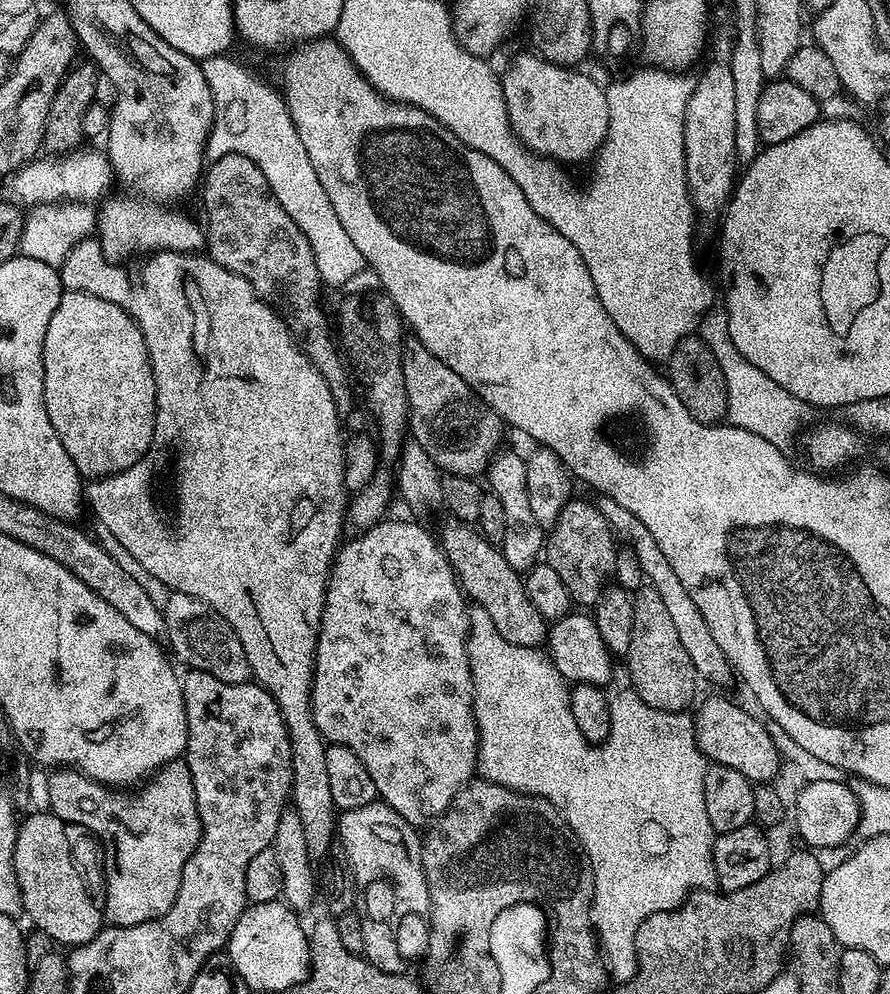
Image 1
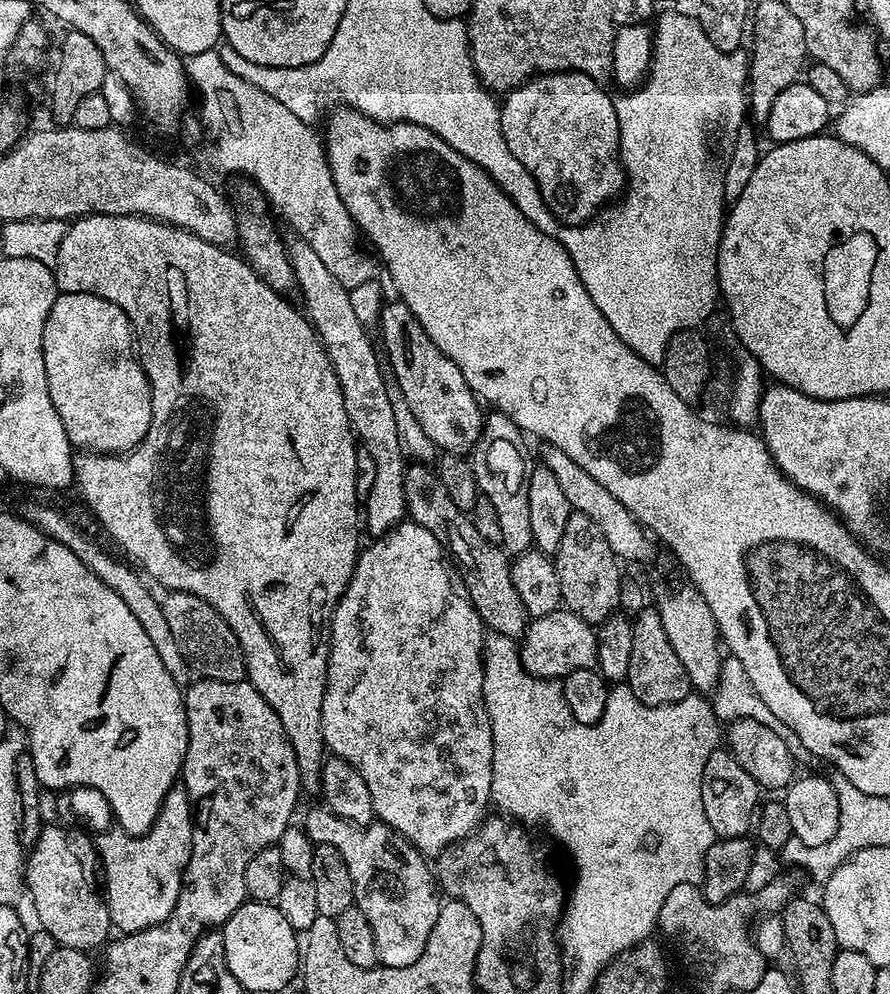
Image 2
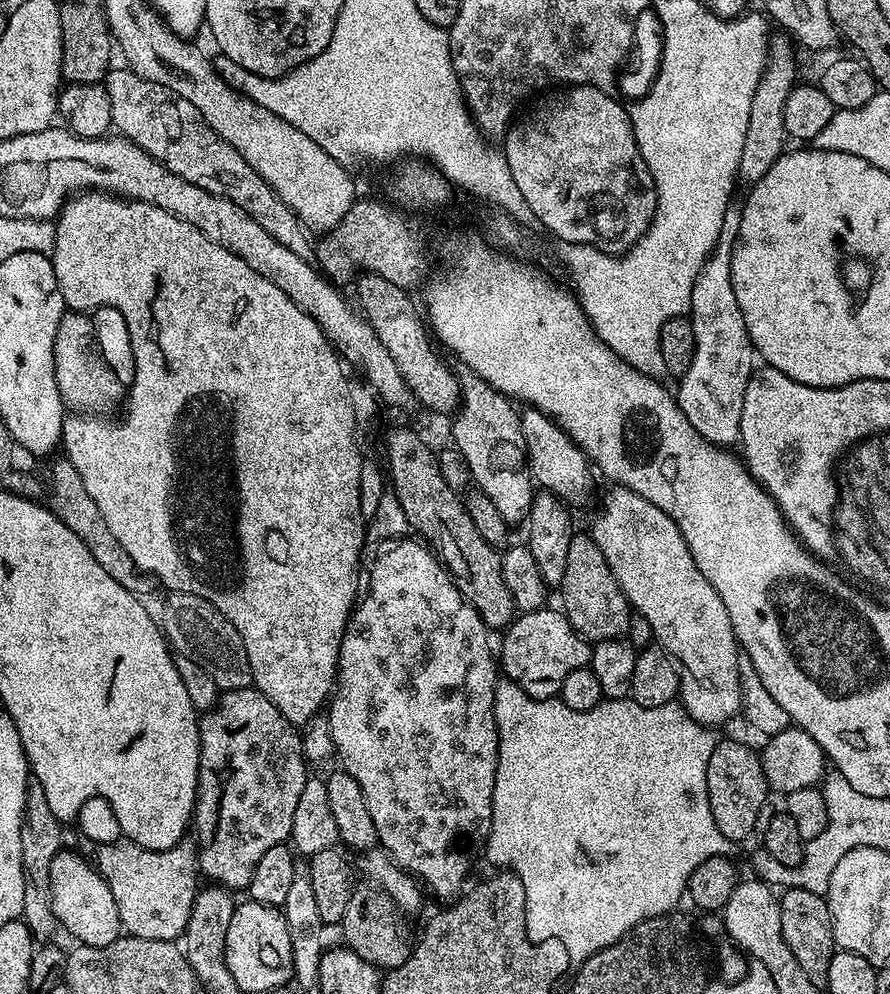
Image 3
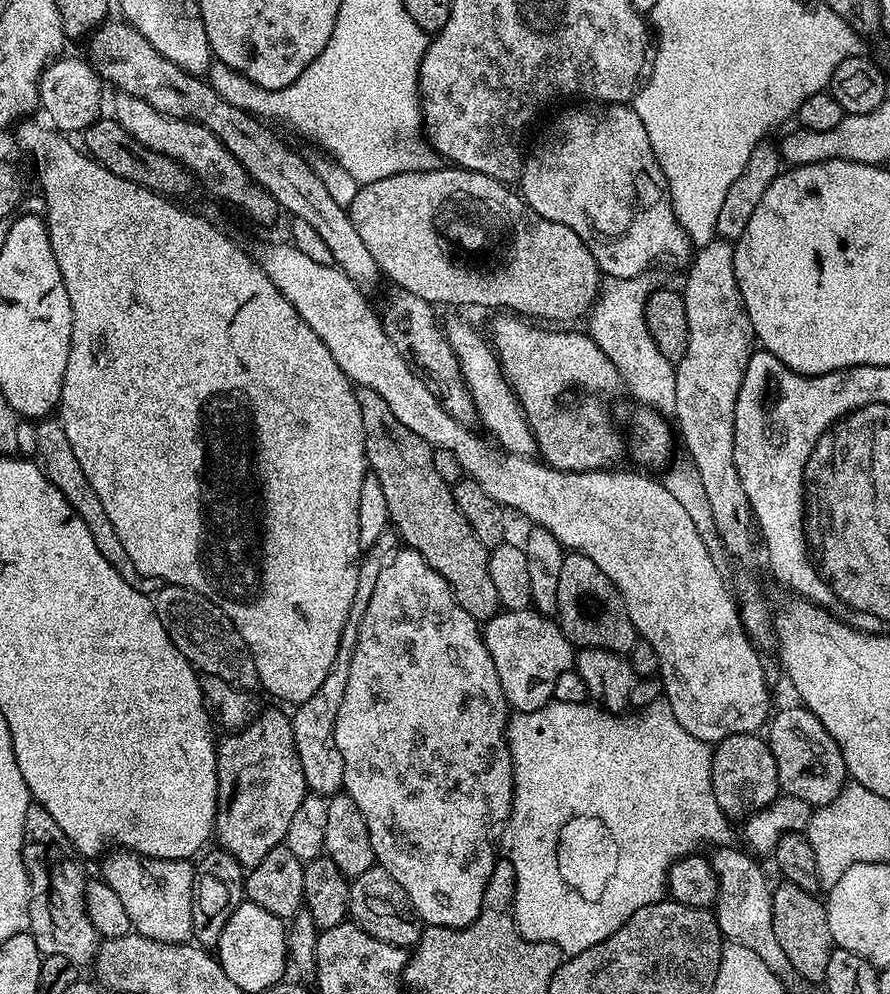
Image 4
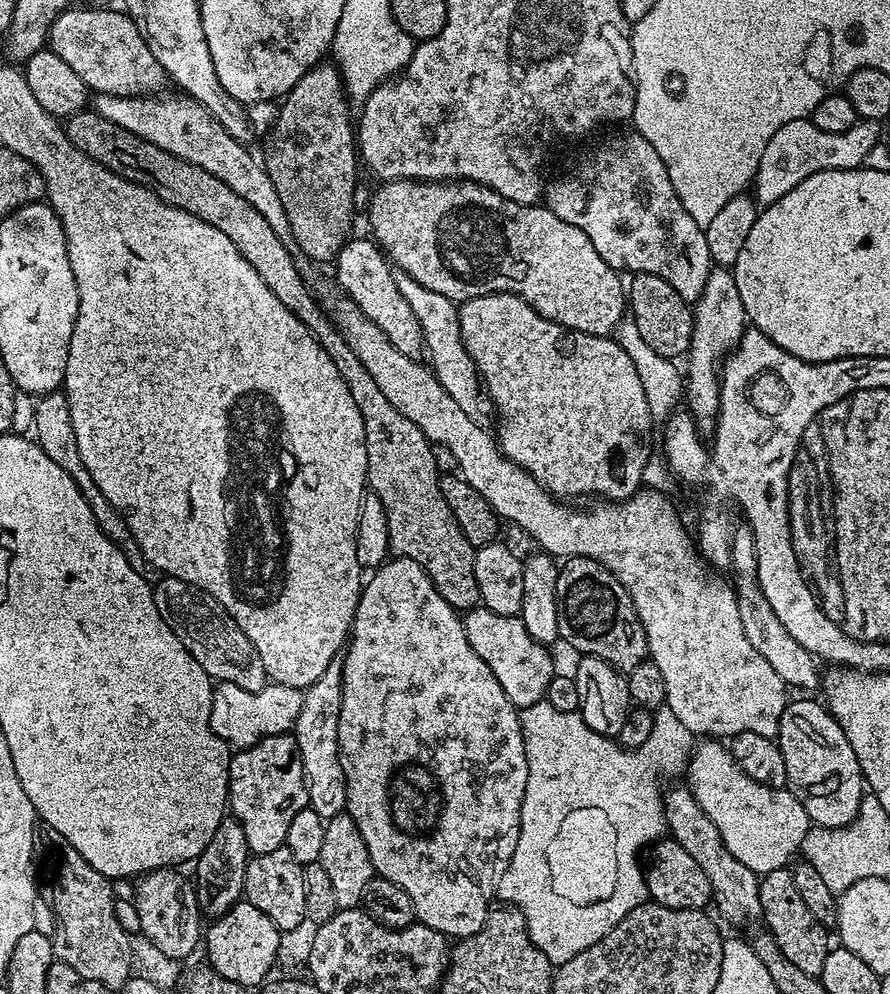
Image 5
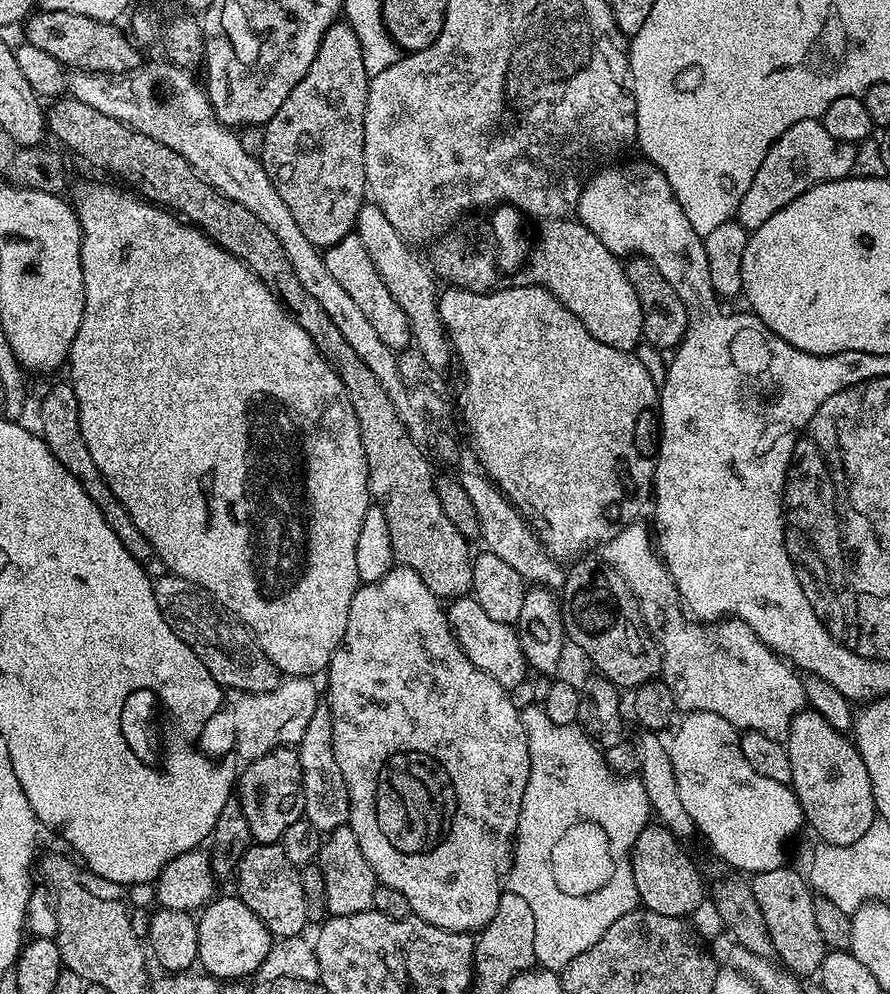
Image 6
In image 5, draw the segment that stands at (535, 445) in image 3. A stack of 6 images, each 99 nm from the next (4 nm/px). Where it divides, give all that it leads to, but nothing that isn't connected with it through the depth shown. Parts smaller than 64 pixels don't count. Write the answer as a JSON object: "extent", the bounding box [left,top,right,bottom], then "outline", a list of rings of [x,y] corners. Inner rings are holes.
{"extent":[396,272,494,425],"outline":[[[396,272],[396,285],[398,290],[402,290],[402,298],[406,298],[410,310],[414,310],[414,318],[418,318],[418,326],[422,326],[427,367],[431,368],[432,373],[438,378],[442,390],[446,390],[446,394],[454,398],[454,403],[469,418],[474,418],[474,422],[478,425],[487,425],[494,409],[474,362],[462,342],[459,307],[450,298],[442,298],[442,294],[434,294],[434,290],[426,290],[426,286],[414,282],[414,278],[410,278],[410,274],[405,272]]]}

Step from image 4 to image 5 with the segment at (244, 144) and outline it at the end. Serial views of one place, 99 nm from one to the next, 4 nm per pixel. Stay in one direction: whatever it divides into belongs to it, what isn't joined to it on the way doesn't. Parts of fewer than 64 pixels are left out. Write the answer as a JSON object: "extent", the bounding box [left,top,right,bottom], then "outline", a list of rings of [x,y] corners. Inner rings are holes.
{"extent":[48,7,167,96],"outline":[[[69,7],[48,32],[48,48],[76,72],[93,93],[141,96],[161,93],[167,74],[152,54],[137,24],[125,11]]]}

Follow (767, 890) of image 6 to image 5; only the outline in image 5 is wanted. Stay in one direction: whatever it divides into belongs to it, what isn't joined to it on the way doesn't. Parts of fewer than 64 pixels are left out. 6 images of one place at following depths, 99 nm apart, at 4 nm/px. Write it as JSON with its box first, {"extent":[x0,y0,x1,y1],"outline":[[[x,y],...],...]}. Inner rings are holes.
{"extent":[760,867,830,978],"outline":[[[791,867],[770,870],[760,876],[760,901],[763,927],[774,934],[774,942],[778,942],[782,954],[786,954],[786,958],[790,958],[790,962],[794,962],[798,970],[819,978],[822,965],[826,963],[826,954],[830,950],[830,932],[816,921],[814,914],[810,914],[810,909],[802,902],[798,889],[794,886]]]}

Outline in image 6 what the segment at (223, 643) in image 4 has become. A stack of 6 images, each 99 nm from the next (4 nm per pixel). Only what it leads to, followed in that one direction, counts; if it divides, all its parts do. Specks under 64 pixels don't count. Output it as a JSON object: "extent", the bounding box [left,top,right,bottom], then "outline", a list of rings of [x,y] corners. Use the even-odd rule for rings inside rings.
{"extent":[152,574,282,693],"outline":[[[171,574],[155,577],[152,589],[154,598],[158,598],[162,618],[166,618],[178,638],[182,638],[182,642],[202,658],[202,666],[210,670],[221,688],[238,693],[269,692],[280,687],[282,674],[274,662],[270,662],[270,658],[266,658],[264,651],[256,645],[251,632],[232,613],[224,611],[209,592]]]}

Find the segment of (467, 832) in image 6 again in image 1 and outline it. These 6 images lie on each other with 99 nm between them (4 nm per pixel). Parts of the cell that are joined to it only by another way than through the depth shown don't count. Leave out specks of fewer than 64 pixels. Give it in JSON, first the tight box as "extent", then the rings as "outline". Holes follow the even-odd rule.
{"extent":[312,518,480,826],"outline":[[[385,518],[380,523],[374,525],[373,528],[363,529],[347,544],[348,541],[337,551],[336,559],[332,561],[332,570],[328,578],[328,591],[324,594],[324,609],[322,610],[322,618],[320,619],[320,637],[316,639],[316,666],[312,669],[312,713],[314,714],[314,726],[318,726],[321,736],[324,737],[328,744],[346,746],[350,750],[354,750],[354,754],[358,754],[358,758],[362,758],[362,766],[366,766],[370,778],[374,778],[377,797],[383,803],[389,804],[394,811],[402,814],[402,818],[406,818],[413,826],[421,826],[420,824],[424,823],[424,825],[427,825],[429,822],[435,821],[436,817],[441,816],[452,805],[452,799],[460,793],[460,789],[469,783],[478,772],[480,735],[476,729],[476,715],[472,713],[472,675],[470,674],[470,662],[468,661],[468,608],[466,607],[466,597],[456,579],[456,571],[450,566],[448,555],[440,547],[437,537],[433,533],[431,536],[422,525],[415,524],[412,520],[391,520],[391,518]]]}

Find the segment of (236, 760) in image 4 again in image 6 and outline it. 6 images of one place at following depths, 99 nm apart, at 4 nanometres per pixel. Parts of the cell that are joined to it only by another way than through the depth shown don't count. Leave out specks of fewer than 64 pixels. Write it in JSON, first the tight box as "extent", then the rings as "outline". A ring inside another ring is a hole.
{"extent":[238,747,304,844],"outline":[[[295,747],[276,748],[262,758],[243,765],[238,776],[238,799],[246,822],[250,822],[250,834],[257,844],[274,844],[283,841],[286,830],[294,826],[304,815],[304,787],[302,786],[302,766],[300,753]]]}

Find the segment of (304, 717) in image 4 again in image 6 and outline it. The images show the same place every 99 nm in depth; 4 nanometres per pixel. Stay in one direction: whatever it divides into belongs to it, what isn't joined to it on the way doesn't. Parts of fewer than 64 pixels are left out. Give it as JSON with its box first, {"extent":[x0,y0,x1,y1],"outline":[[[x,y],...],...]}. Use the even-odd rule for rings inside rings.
{"extent":[298,706,352,834],"outline":[[[327,706],[317,708],[306,734],[298,745],[300,765],[302,766],[302,786],[304,787],[304,815],[321,834],[333,832],[335,828],[345,827],[352,815],[352,803],[338,767],[338,758],[334,758],[334,726],[332,709]]]}

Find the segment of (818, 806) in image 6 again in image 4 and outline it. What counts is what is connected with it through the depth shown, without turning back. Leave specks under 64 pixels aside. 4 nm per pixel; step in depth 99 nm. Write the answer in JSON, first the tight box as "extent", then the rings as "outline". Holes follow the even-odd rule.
{"extent":[766,706,849,806],"outline":[[[803,706],[784,708],[771,717],[766,728],[766,739],[778,766],[778,782],[783,795],[802,798],[802,802],[819,806],[834,802],[849,779],[848,771],[838,750],[838,742],[830,738],[812,711]]]}

